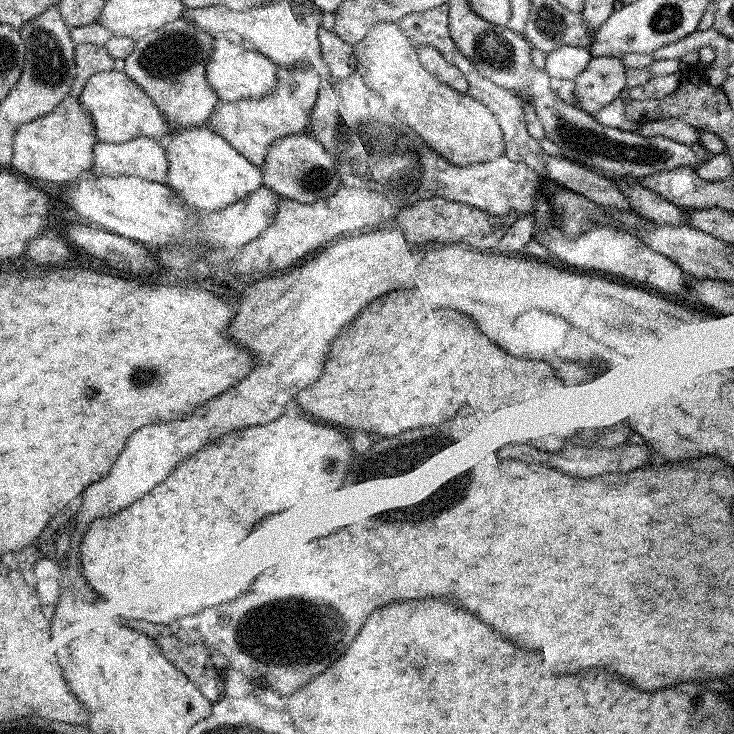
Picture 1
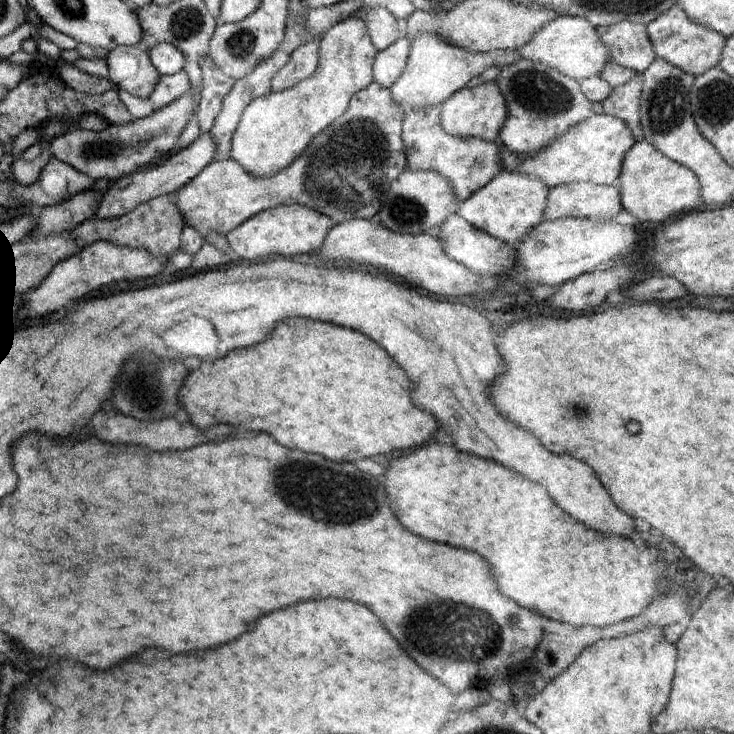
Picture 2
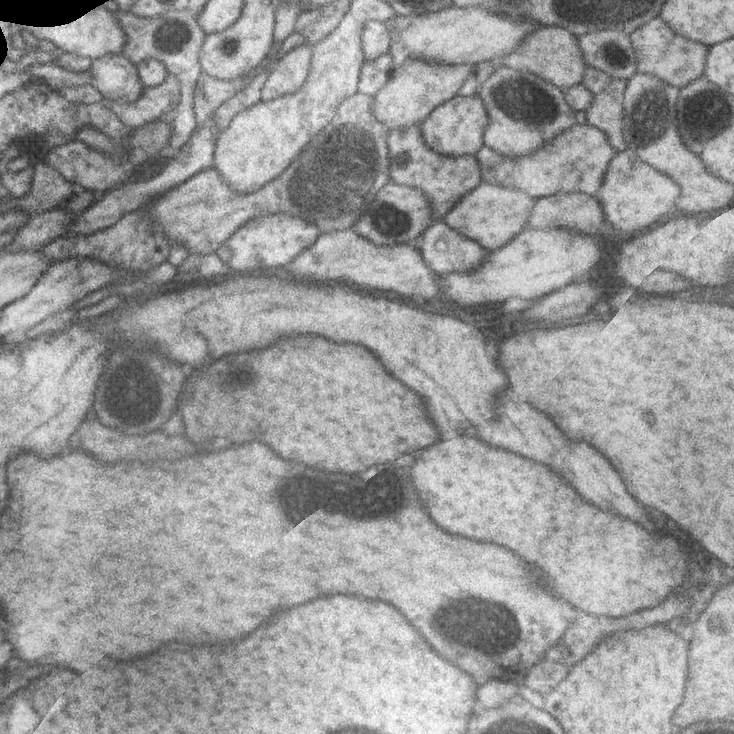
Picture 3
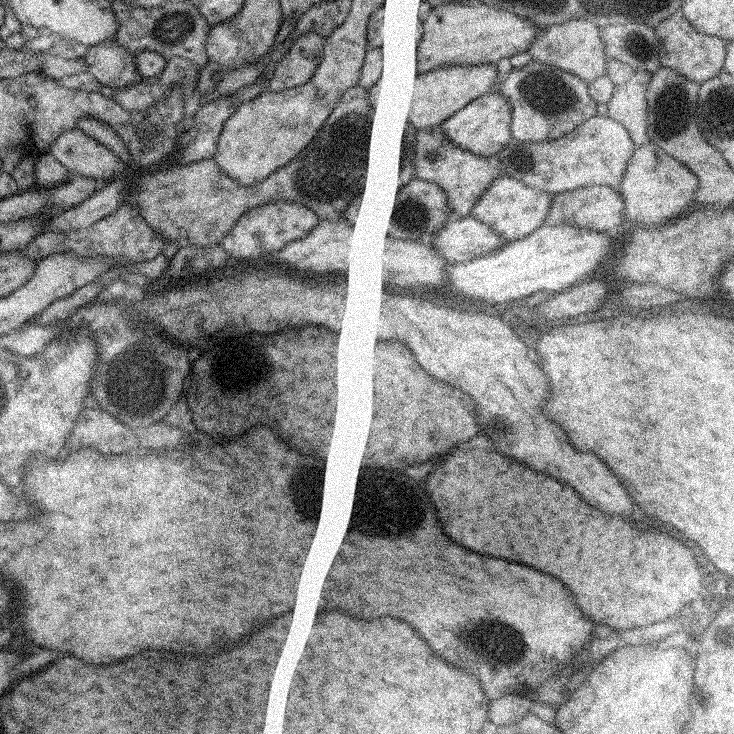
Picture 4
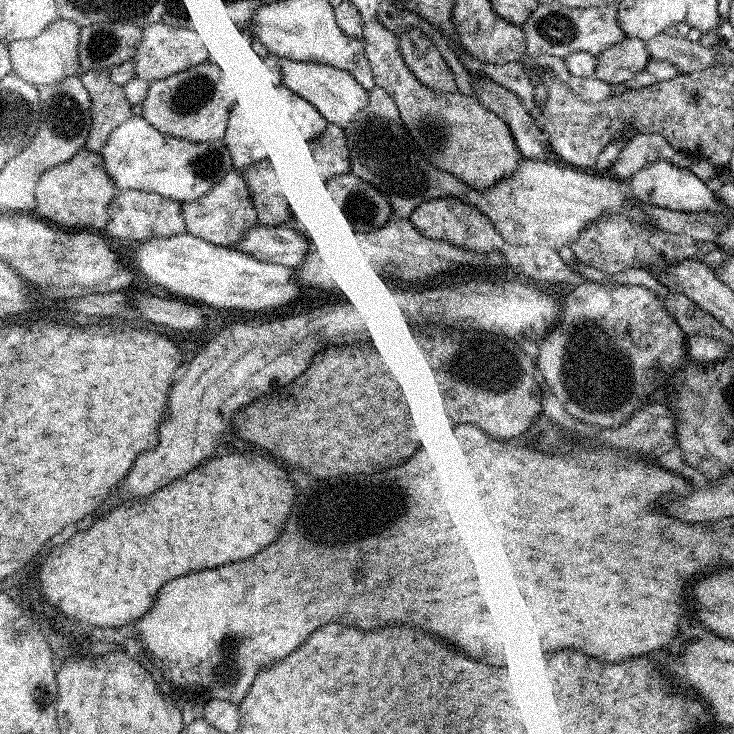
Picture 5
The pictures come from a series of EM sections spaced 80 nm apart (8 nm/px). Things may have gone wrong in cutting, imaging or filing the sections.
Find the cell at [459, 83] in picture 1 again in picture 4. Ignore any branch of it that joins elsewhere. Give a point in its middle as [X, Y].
[298, 67]

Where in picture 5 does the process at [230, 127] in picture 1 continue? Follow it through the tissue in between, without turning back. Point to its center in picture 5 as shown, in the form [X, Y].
[270, 185]

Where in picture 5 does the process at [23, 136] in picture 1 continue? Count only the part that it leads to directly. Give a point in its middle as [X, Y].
[76, 193]

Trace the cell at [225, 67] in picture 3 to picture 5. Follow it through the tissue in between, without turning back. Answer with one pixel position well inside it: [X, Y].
[484, 37]

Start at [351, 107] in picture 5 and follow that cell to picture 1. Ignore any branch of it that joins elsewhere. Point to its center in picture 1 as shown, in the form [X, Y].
[280, 29]

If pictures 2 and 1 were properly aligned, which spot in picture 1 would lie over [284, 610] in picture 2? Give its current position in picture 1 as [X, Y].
[452, 617]

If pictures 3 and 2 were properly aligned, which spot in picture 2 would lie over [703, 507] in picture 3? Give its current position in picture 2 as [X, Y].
[690, 516]

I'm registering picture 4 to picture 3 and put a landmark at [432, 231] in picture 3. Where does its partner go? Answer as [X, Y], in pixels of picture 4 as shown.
[459, 225]

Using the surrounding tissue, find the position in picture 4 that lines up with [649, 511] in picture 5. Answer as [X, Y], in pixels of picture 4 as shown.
[82, 512]

